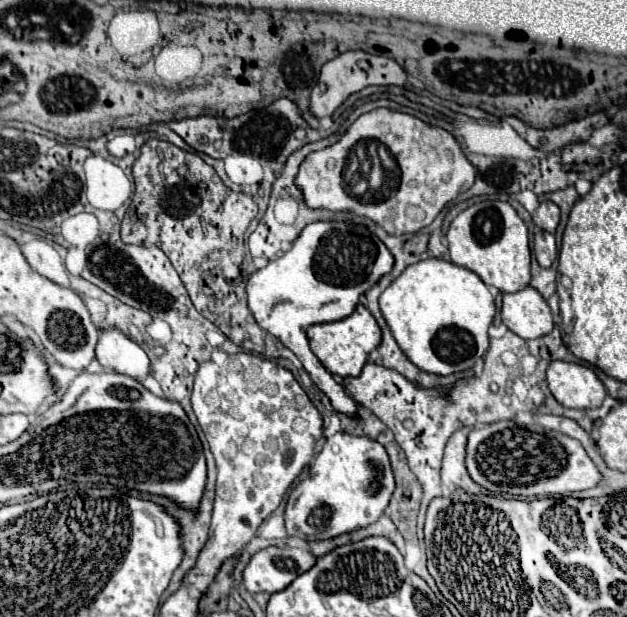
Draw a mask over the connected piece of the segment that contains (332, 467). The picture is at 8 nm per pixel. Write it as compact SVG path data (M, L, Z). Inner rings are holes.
M340 431L326 439L322 451L310 465L308 477L292 489L286 503L288 535L318 541L366 527L378 521L392 493L394 475L386 449L368 437L354 437Z

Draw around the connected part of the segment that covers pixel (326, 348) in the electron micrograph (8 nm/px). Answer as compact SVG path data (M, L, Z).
M358 305L354 309L354 313L348 315L346 319L332 321L332 323L310 325L306 333L308 333L308 341L310 341L312 353L320 359L320 363L330 373L340 375L340 377L348 377L348 375L358 377L362 367L368 361L370 351L380 345L380 327L378 327L376 319L372 317L372 313L364 305Z

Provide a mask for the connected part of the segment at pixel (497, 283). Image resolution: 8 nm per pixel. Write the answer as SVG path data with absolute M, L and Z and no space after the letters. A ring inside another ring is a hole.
M506 201L474 203L450 223L446 239L452 263L474 271L486 285L496 287L500 293L514 293L528 287L530 283L528 229L510 203Z

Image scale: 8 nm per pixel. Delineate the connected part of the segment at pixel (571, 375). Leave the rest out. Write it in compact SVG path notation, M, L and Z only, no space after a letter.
M550 361L546 381L556 401L572 409L600 407L608 395L596 373L580 363Z

